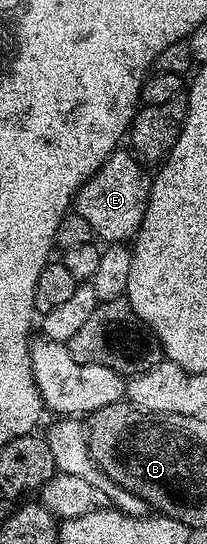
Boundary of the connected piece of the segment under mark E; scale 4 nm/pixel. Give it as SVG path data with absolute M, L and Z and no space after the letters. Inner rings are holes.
M124 149L114 150L107 161L77 189L75 212L91 224L94 235L102 238L105 244L121 244L136 238L149 203L150 175L145 175L146 167L128 149Z

